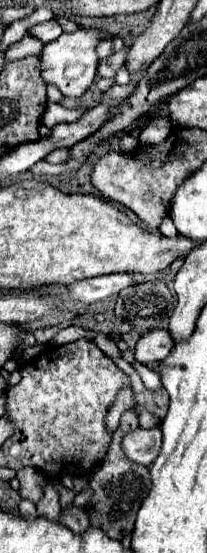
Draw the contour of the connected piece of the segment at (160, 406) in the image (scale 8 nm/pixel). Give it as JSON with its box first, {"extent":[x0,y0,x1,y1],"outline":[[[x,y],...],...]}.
{"extent":[132,389,170,419],"outline":[[[148,389],[148,393],[144,393],[144,395],[134,395],[132,411],[136,415],[148,411],[148,413],[156,415],[158,419],[164,419],[166,411],[168,411],[168,403],[170,403],[170,397],[168,397],[166,389],[158,389],[158,391]]]}

